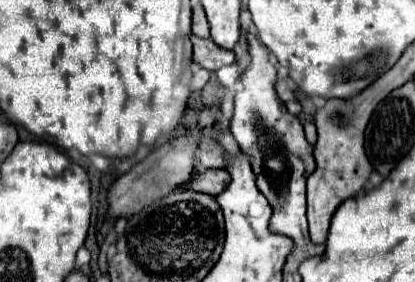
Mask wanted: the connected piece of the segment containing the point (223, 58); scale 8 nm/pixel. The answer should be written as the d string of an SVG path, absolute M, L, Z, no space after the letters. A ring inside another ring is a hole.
M192 35L192 43L194 43L194 61L208 71L218 71L220 67L234 63L234 51L218 47L212 39L200 39Z

